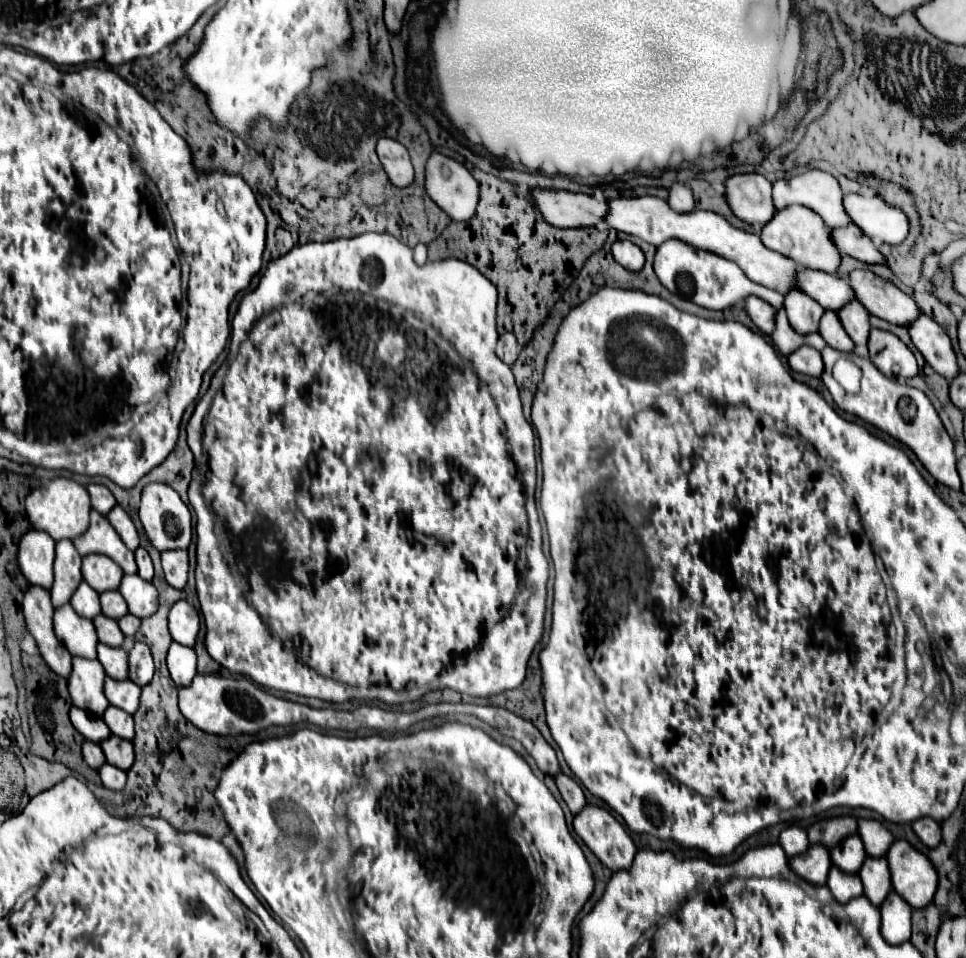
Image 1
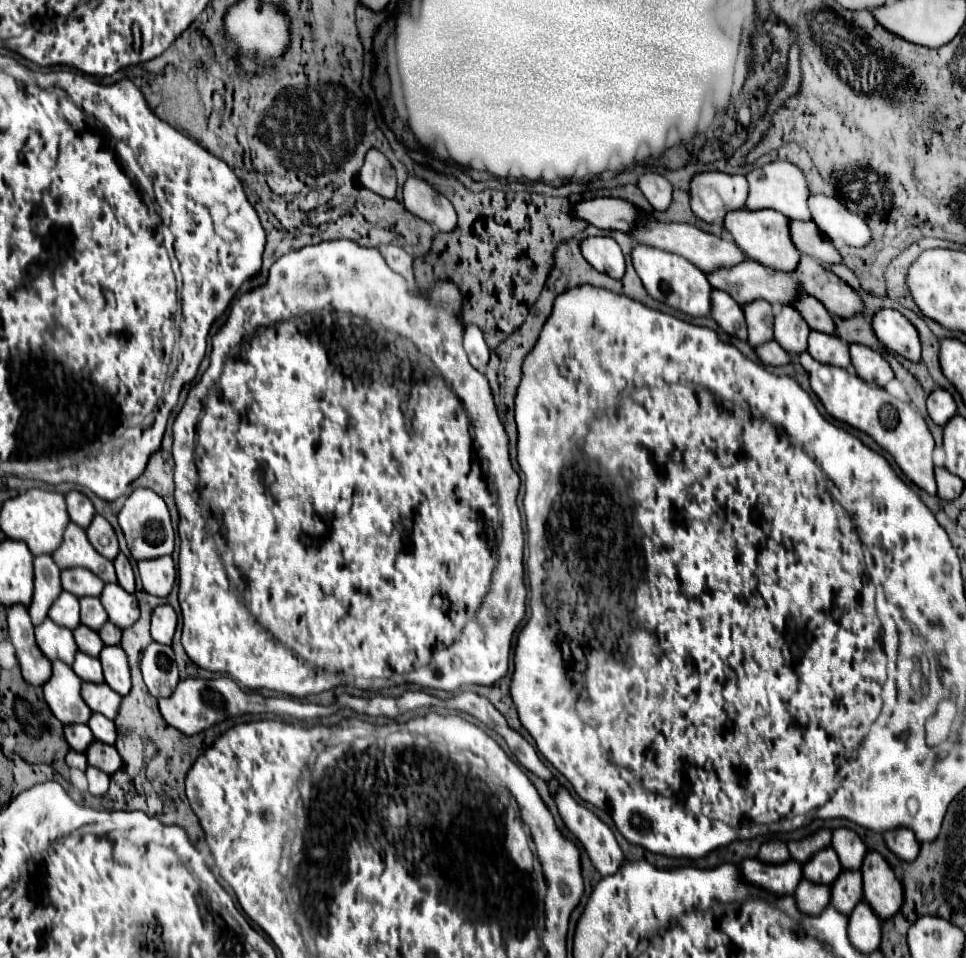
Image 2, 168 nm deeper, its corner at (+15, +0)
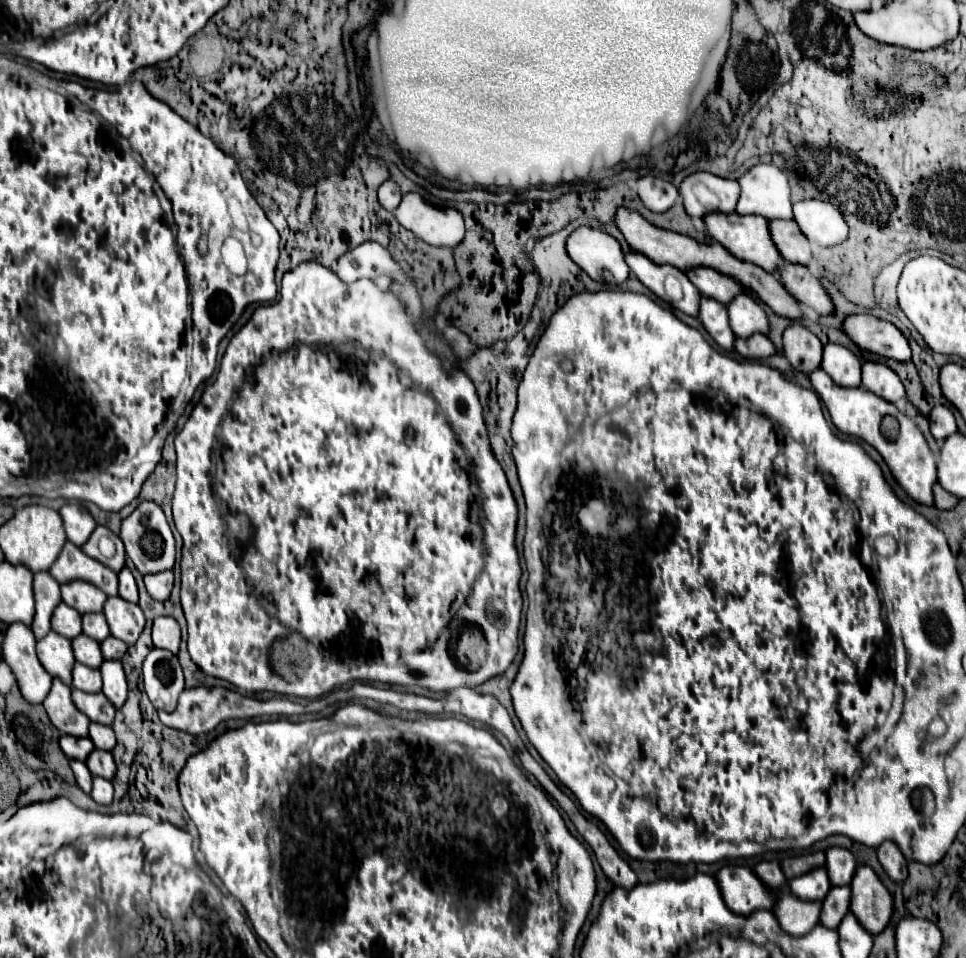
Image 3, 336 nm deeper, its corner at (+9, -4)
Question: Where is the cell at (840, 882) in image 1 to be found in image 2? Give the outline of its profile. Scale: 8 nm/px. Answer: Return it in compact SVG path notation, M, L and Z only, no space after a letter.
M802 880L794 892L794 900L796 900L796 908L800 908L800 912L818 916L830 902L830 886L812 884L808 880Z

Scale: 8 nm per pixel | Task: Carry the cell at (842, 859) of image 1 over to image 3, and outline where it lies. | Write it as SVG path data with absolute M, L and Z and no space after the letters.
M814 868L806 872L806 876L798 876L788 882L790 892L802 900L822 900L832 888L826 868Z

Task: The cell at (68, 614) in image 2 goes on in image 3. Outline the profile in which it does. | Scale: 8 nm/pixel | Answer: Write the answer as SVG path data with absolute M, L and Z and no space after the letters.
M60 602L52 616L52 630L72 640L82 634L82 616L76 612L76 608Z

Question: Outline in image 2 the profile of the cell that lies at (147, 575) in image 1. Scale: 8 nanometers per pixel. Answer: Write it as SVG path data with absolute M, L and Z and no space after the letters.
M122 552L114 560L114 568L116 568L116 574L118 574L118 584L126 592L134 592L134 572L132 572L132 566L130 566L128 558Z

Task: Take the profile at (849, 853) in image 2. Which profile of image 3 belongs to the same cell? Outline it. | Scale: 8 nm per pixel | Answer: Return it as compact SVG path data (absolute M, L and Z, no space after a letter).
M828 848L826 850L826 868L830 872L832 886L848 886L856 872L856 858L846 848Z

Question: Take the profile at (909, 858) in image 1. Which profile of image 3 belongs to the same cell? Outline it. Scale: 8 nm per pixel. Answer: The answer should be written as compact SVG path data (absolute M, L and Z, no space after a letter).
M858 866L852 880L850 910L870 934L880 934L894 910L894 896L870 866Z

